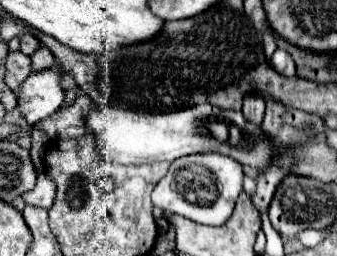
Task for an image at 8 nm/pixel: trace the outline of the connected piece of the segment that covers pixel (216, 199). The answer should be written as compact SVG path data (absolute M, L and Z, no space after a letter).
M202 153L180 157L170 165L168 175L154 187L152 203L166 213L188 217L204 225L222 225L234 211L234 203L242 193L242 165L220 153Z

